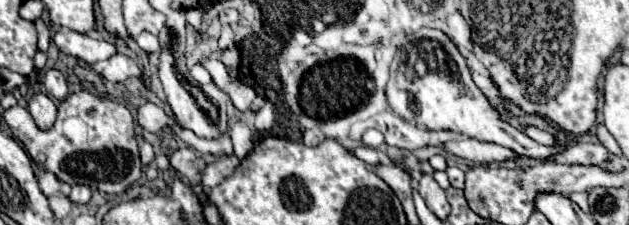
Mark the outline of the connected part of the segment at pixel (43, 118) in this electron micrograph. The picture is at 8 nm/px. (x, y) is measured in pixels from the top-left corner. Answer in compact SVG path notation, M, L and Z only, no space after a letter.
M43 92L35 94L29 100L29 112L31 112L31 116L33 116L33 120L35 120L35 124L39 128L51 128L53 120L57 118L55 102L47 94L43 94Z

